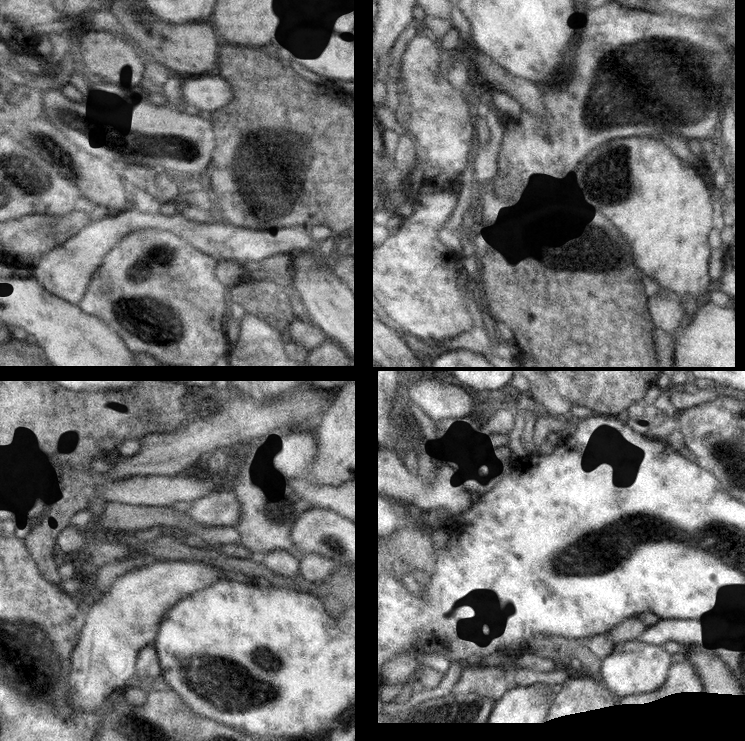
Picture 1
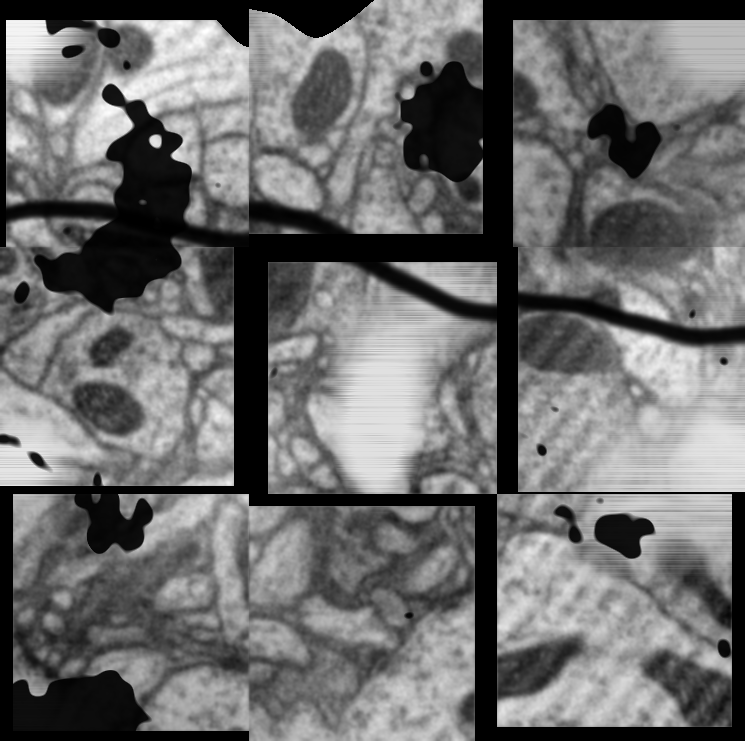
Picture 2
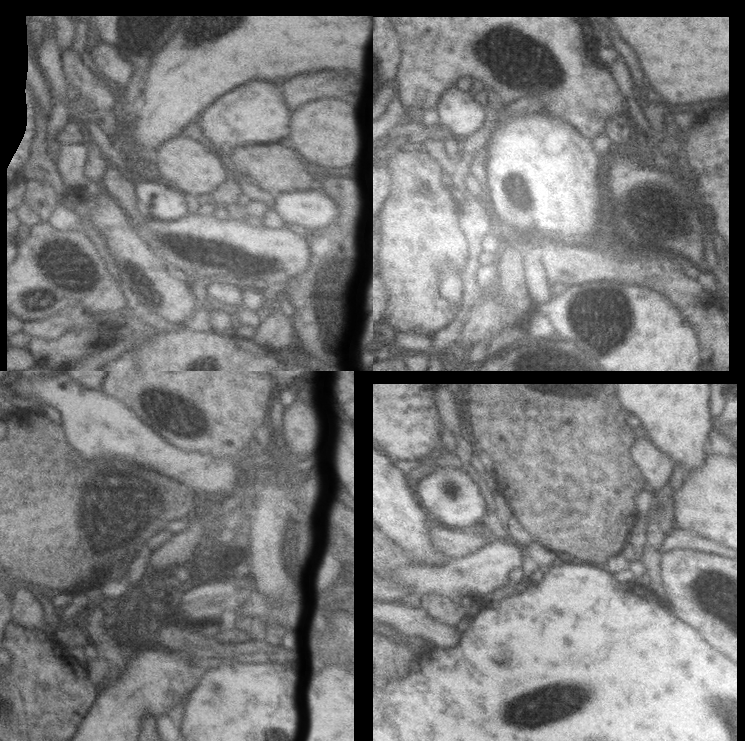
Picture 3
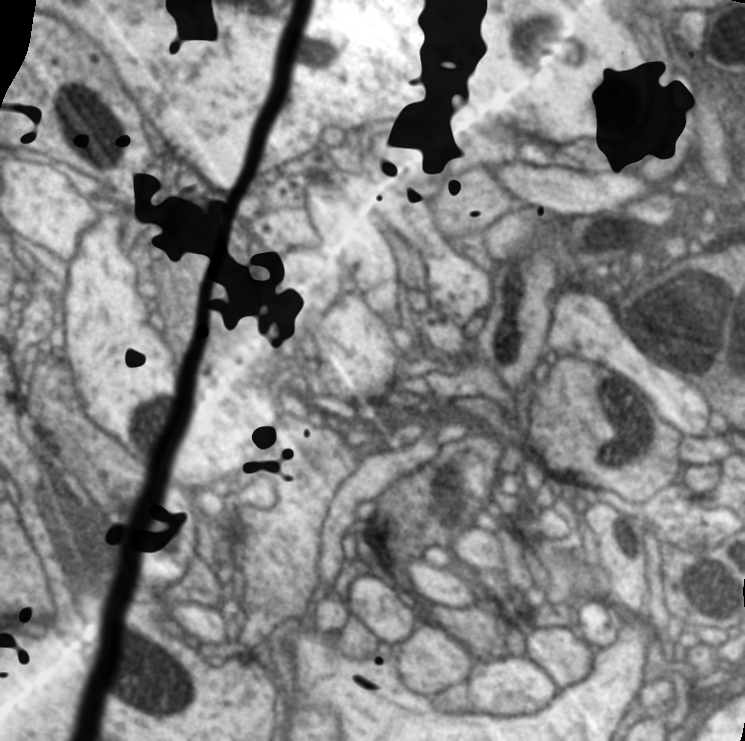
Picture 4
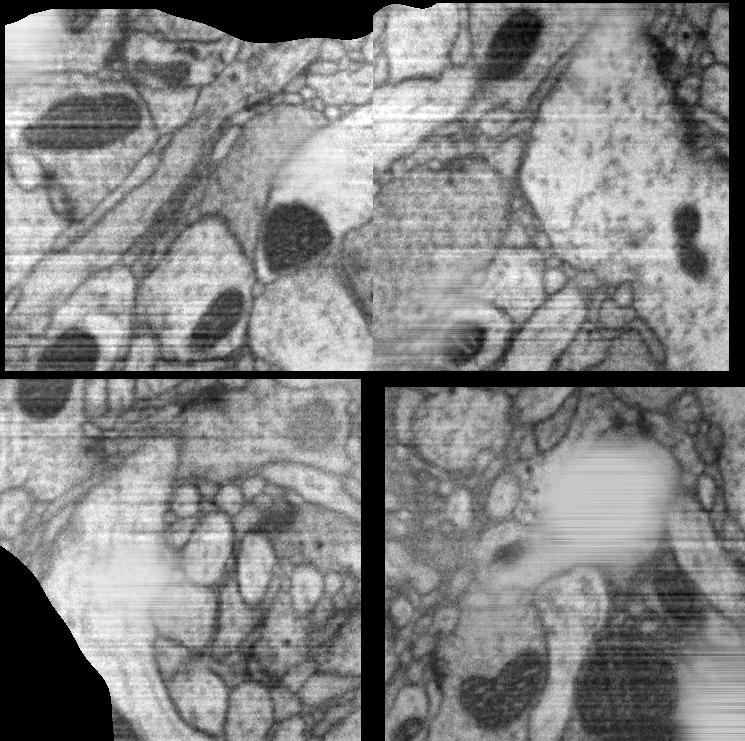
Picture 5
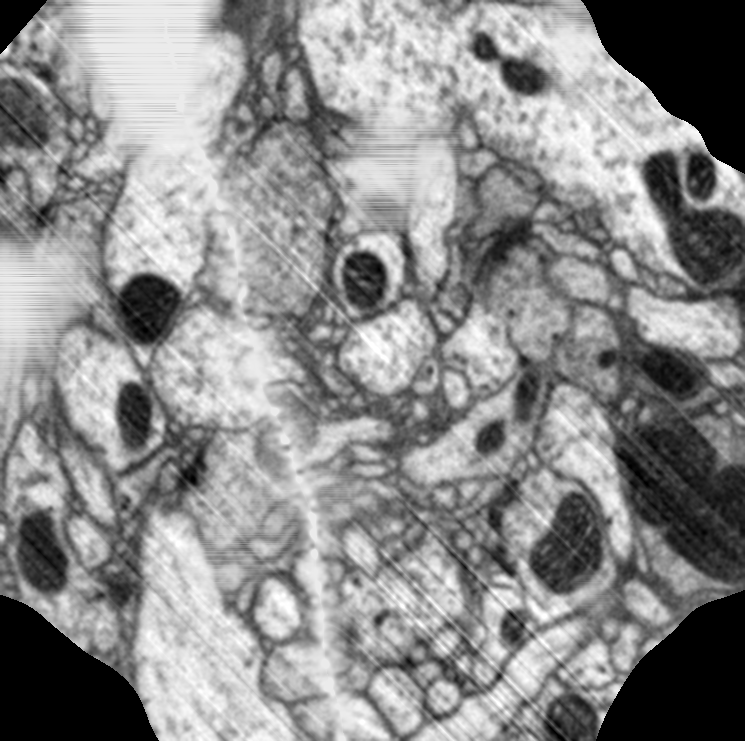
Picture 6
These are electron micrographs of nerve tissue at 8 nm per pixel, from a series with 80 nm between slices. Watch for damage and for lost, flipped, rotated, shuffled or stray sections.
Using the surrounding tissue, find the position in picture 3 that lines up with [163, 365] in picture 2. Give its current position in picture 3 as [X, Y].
[240, 376]

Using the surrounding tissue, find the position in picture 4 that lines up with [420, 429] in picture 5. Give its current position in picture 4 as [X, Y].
[348, 381]

